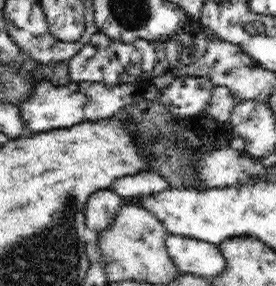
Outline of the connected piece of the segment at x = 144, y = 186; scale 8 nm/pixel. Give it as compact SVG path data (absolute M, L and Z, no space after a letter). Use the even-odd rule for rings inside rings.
M146 170L136 176L120 178L112 184L112 190L120 197L142 198L165 192L170 187L169 182L160 174Z

